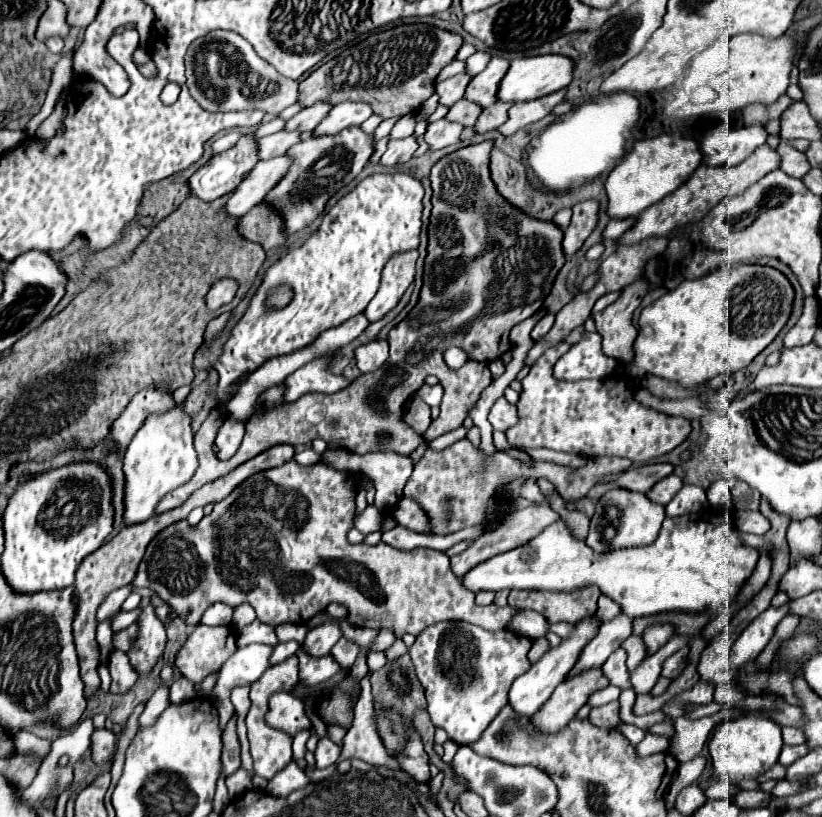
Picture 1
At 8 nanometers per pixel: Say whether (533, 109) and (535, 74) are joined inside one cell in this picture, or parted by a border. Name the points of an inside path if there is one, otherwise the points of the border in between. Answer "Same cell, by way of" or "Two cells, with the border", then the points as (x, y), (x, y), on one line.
Two cells, with the border (513, 103), (541, 98), (546, 96), (546, 94), (552, 94), (556, 90), (567, 87)

